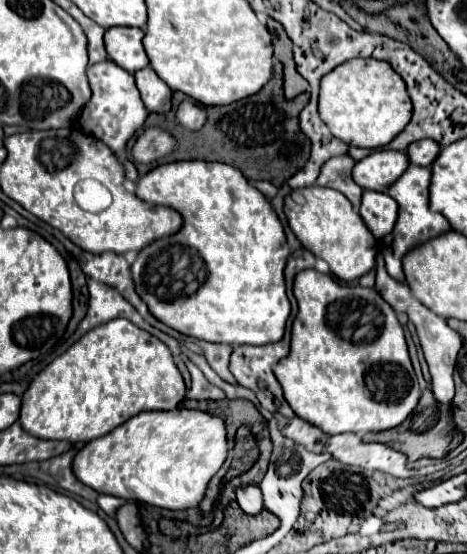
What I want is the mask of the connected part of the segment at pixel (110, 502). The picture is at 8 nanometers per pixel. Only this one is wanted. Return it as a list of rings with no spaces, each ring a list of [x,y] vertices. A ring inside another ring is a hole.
[[[100,494],[98,496],[98,506],[110,516],[110,518],[116,518],[116,512],[120,506],[124,506],[126,500],[122,498],[116,498],[116,496],[108,496],[108,494]]]

